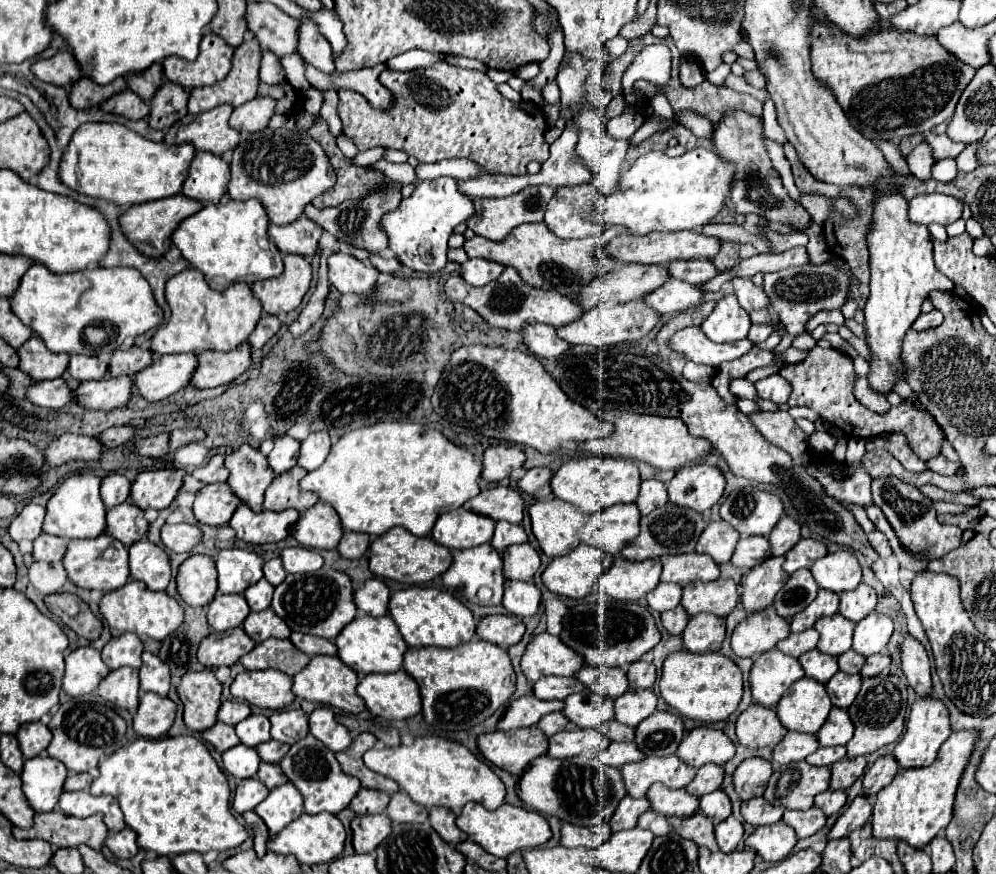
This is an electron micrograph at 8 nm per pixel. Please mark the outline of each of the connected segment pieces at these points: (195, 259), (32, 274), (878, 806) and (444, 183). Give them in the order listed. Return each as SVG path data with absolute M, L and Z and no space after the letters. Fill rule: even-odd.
M258 200L204 204L200 212L182 220L172 234L172 244L192 268L200 270L212 290L226 290L234 282L254 284L282 274L282 254L268 238L266 210Z
M32 264L20 280L18 290L10 298L12 312L38 334L50 352L84 354L108 360L108 356L124 344L126 338L136 338L162 322L162 310L156 306L150 284L134 268L88 268L70 274L50 274L44 266Z
M956 732L944 742L934 764L916 770L898 770L892 784L880 790L874 798L872 836L880 840L904 840L914 848L926 848L926 844L936 838L940 830L944 830L952 820L954 794L958 790L958 782L964 766L968 764L974 742L974 732Z
M442 176L436 180L424 180L416 186L412 196L402 198L400 206L382 218L382 232L388 236L388 248L396 254L404 268L414 272L438 272L446 266L448 238L454 228L474 214L472 198L458 192L456 180Z

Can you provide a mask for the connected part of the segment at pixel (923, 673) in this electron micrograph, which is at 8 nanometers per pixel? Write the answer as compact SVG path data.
M906 636L902 642L902 670L908 684L914 688L918 696L930 696L930 660L926 656L924 646L912 636Z

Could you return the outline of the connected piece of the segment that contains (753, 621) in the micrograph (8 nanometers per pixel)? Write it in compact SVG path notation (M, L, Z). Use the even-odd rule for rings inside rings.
M770 606L766 610L748 614L732 632L732 650L736 656L760 656L772 650L790 634L790 622L776 614Z

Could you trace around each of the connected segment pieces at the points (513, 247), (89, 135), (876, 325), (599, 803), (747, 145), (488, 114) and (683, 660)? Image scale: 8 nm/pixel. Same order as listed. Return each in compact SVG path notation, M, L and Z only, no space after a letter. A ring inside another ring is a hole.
M530 222L514 228L504 240L494 242L484 236L474 236L472 240L466 240L462 248L466 250L468 258L484 258L494 260L502 266L512 266L518 270L522 282L534 288L554 290L564 296L578 292L590 278L596 278L600 274L598 260L592 256L594 246L600 242L600 238L582 238L582 240L562 240L554 236L544 222Z
M94 122L80 126L74 132L74 138L62 154L58 178L78 194L130 208L178 194L186 180L192 158L192 144L168 146L166 142L150 142L122 124Z
M886 194L874 204L866 244L870 250L870 296L864 308L864 336L870 348L870 390L888 394L894 390L898 378L908 376L902 362L902 340L920 314L920 306L930 290L950 292L954 282L934 268L932 242L926 226L912 224L906 216L908 204L902 194Z
M546 754L538 756L524 770L518 780L516 792L532 810L578 826L596 826L610 822L614 810L618 808L618 802L626 796L624 780L618 768L604 766L598 760L586 756L554 760Z
M732 110L730 114L722 116L722 122L714 124L712 140L718 156L726 158L726 162L734 166L734 190L730 190L730 202L734 204L736 212L766 216L772 224L782 222L782 224L796 226L798 230L802 230L810 222L806 210L798 202L790 200L784 186L780 184L782 180L774 170L768 150L764 146L762 118L752 116L744 110Z
M436 62L434 66L410 72L386 68L378 80L392 92L392 108L372 108L370 102L354 90L338 92L342 132L352 138L360 152L382 146L412 154L418 162L468 158L488 174L512 176L526 174L528 162L536 160L542 164L550 154L550 146L544 140L546 118L540 106L506 100L484 72Z
M678 650L664 658L658 686L666 704L682 716L700 722L720 722L736 710L742 698L742 672L728 656L718 652L694 654L688 650Z

